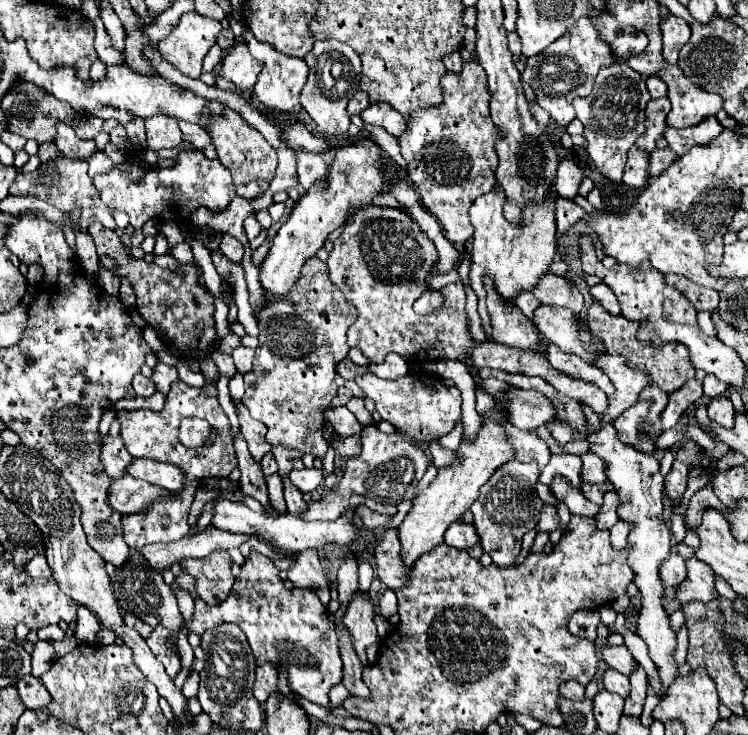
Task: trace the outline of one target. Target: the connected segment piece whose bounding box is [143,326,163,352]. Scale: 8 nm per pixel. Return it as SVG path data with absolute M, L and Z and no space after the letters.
M145 328L145 332L143 332L143 336L145 336L145 342L153 348L153 352L159 352L161 348L163 348L163 344L161 344L161 336L157 336L157 330L155 328Z

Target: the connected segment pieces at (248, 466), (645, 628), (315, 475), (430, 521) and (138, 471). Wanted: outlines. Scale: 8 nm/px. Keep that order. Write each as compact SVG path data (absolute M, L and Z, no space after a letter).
M237 432L233 436L233 448L235 448L237 460L239 460L239 470L241 470L241 480L239 480L241 490L247 496L253 496L255 500L259 500L261 504L267 504L269 496L267 496L267 486L265 486L261 466L251 458L251 454L247 450L247 442L241 436L241 432Z
M611 424L599 428L597 434L589 438L591 452L599 456L605 464L607 480L615 486L619 494L619 506L617 514L623 522L631 524L629 532L629 566L635 572L635 584L641 594L641 610L637 620L637 634L645 640L649 646L649 656L657 666L659 680L661 680L661 692L665 694L669 684L677 678L679 666L673 660L673 652L677 648L677 632L671 628L669 614L663 606L663 582L659 578L659 568L669 556L671 548L671 534L669 526L663 518L663 474L659 472L659 460L653 456L645 456L637 452L631 446L625 446L617 440L617 432Z
M303 468L303 470L291 470L289 480L301 490L301 492L313 492L321 480L323 480L323 472L317 468Z
M483 416L483 426L473 442L461 442L455 450L457 462L449 468L441 468L435 480L413 498L413 506L405 516L403 524L397 528L401 540L401 558L405 560L407 568L413 568L421 554L427 554L437 544L443 542L445 530L457 522L477 498L479 488L489 480L489 476L505 462L515 458L515 448L507 440L507 432L493 416Z
M133 458L133 464L129 464L129 472L133 478L145 480L149 484L155 484L159 488L165 488L169 492L175 492L183 486L183 472L177 466L155 462L149 458Z

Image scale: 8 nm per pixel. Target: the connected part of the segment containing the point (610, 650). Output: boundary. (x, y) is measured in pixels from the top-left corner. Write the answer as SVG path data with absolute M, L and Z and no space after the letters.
M603 646L603 660L607 662L609 668L629 676L633 674L633 668L637 668L637 660L629 652L629 648L623 646Z

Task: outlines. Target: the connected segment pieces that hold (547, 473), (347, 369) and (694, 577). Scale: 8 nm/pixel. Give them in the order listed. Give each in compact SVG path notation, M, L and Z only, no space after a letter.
M559 454L559 456L551 456L549 464L541 470L541 482L543 484L551 484L551 480L561 474L565 476L571 484L581 486L581 478L579 478L579 470L581 470L581 458L573 456L573 454Z
M345 358L345 360L337 362L337 374L343 376L345 380L353 380L353 378L365 374L365 372L367 372L367 368L365 366L357 366L353 360L347 360Z
M693 556L687 564L687 580L677 590L677 600L681 604L687 604L691 600L707 604L709 600L719 598L713 586L713 578L715 578L715 572Z

